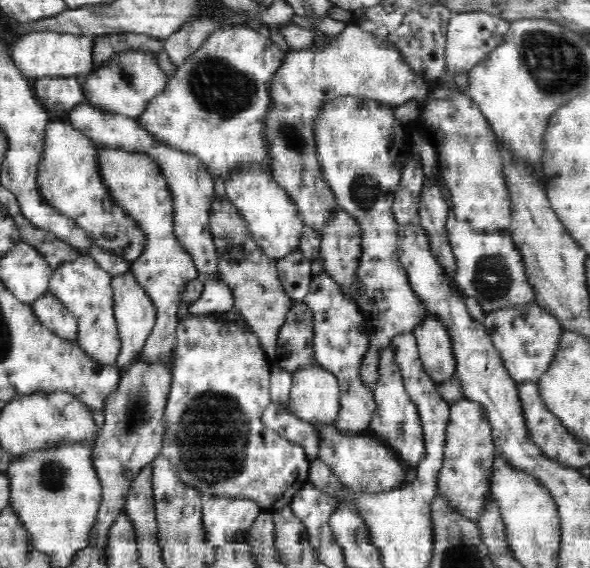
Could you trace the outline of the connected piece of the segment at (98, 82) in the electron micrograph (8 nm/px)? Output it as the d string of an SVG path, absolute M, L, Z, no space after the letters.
M126 52L125 55L115 56L109 64L91 70L91 75L82 85L86 92L86 99L82 103L137 118L146 111L154 97L166 88L169 78L170 76L159 68L156 55Z

